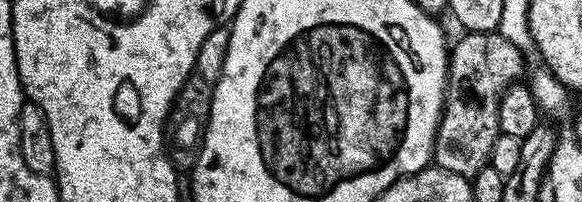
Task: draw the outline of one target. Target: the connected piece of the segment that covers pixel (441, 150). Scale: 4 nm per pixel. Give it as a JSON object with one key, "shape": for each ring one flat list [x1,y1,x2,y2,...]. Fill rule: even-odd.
{"shape":[[465,32,460,36,449,50,445,105,437,128,437,142,433,145,433,162,442,170,472,180,489,165,491,148,495,148,495,140,501,133,501,93,526,73,527,63,504,33]]}

